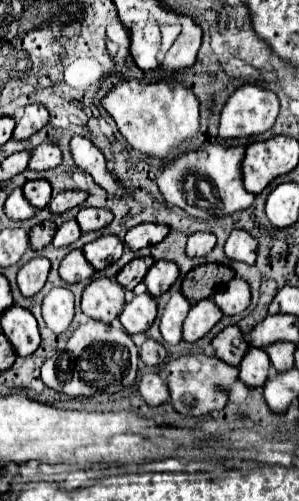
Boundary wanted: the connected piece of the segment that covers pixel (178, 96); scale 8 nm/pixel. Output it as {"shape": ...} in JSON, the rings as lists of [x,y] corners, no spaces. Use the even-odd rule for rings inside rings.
{"shape":[[[135,78],[135,80],[123,80],[115,84],[103,98],[101,106],[111,114],[115,120],[119,132],[125,136],[125,140],[141,154],[149,156],[159,156],[159,158],[169,158],[171,152],[181,146],[185,140],[191,140],[199,134],[199,102],[193,94],[191,88],[185,88],[183,82],[169,84],[165,80],[147,80],[147,78]]]}

